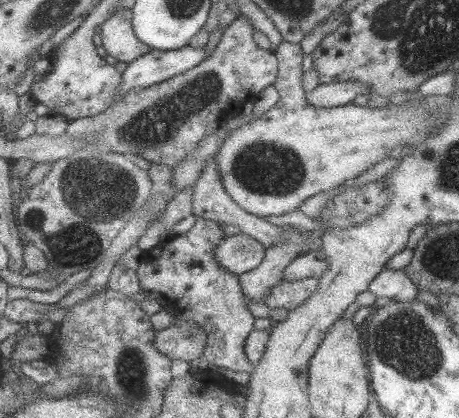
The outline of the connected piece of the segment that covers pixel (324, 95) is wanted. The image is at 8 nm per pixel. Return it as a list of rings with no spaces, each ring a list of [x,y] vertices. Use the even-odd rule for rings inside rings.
[[[346,80],[319,84],[307,92],[307,98],[308,104],[312,106],[335,107],[351,103],[360,94],[370,95],[370,88],[356,80]]]

